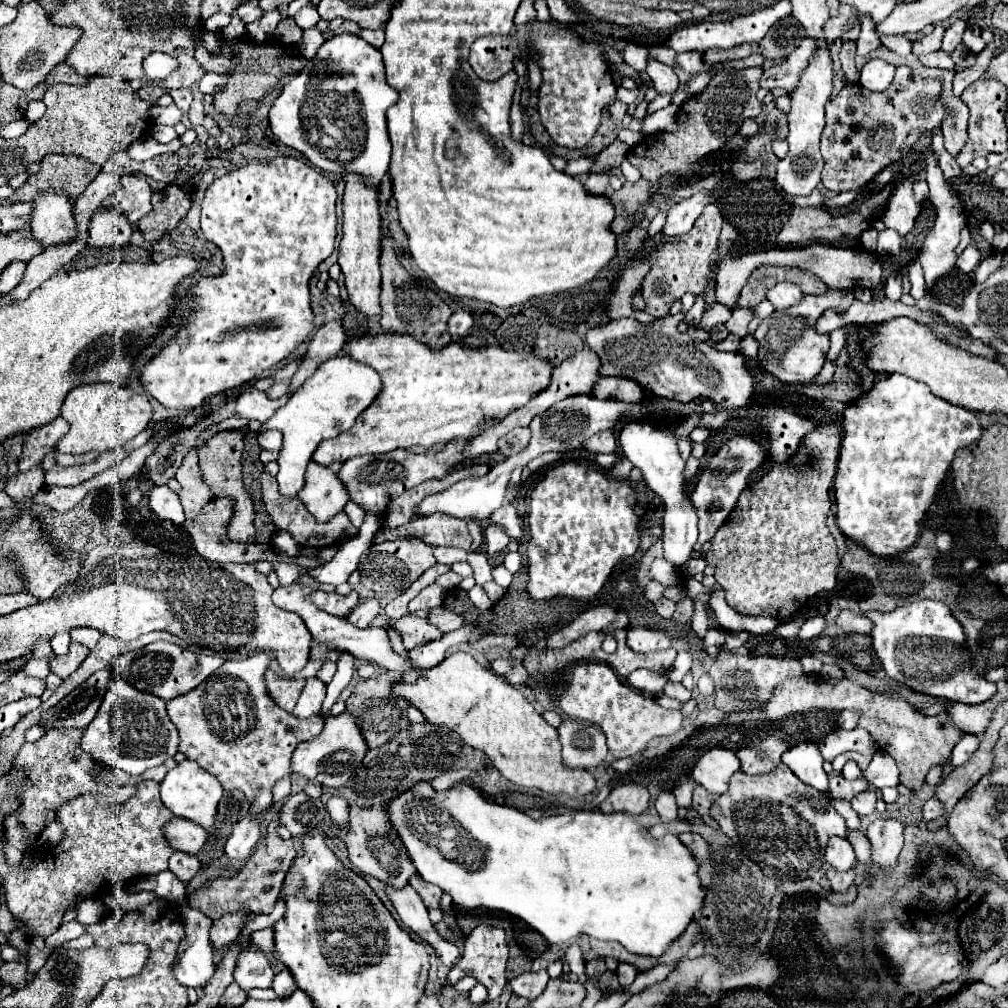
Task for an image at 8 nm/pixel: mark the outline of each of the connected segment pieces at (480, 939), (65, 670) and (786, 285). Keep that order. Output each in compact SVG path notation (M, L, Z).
M482 924L482 926L474 928L472 934L466 938L462 958L458 960L458 964L448 974L448 984L456 984L460 978L464 978L470 972L474 972L474 978L486 986L488 1000L492 1002L492 1000L496 1000L500 996L504 984L508 982L506 980L506 962L508 962L508 946L506 946L504 930Z
M72 642L72 644L70 644L70 652L68 652L66 656L56 656L56 658L50 662L50 670L52 670L54 674L58 674L60 678L68 678L68 676L84 662L84 658L88 656L88 652L90 652L90 650L88 650L86 646Z
M780 282L774 288L768 290L768 300L774 304L776 310L784 310L790 306L796 306L802 300L802 290L796 284L790 282Z

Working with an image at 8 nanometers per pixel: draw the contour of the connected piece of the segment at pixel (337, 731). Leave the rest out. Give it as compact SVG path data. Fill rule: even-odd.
M350 714L340 716L328 716L326 726L320 736L316 736L310 742L302 742L292 756L292 770L312 782L318 782L328 788L342 788L348 778L354 774L354 770L360 766L364 754L366 754L366 742L356 726L356 720Z

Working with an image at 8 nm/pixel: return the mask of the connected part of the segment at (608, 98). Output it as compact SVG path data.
M532 22L530 36L534 38L534 48L528 50L530 54L538 52L538 62L544 70L538 94L538 114L542 126L558 146L584 148L600 124L602 108L616 100L616 86L610 76L610 68L604 64L598 50L582 46L578 34L560 22Z

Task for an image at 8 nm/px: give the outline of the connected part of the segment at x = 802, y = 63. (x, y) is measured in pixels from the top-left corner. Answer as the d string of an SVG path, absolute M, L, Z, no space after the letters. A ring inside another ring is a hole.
M804 38L788 58L764 70L760 80L762 88L766 90L782 88L786 90L786 94L792 94L792 90L796 90L800 82L802 70L806 70L806 66L810 64L810 58L814 56L816 48L818 48L818 42L814 42L814 38Z

